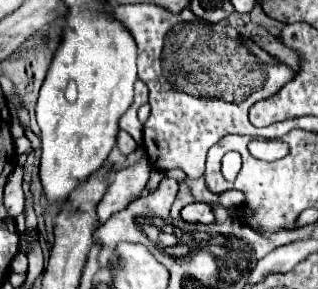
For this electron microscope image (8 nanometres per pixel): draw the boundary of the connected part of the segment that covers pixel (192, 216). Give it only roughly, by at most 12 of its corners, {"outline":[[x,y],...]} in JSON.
{"outline":[[193,202],[181,210],[185,222],[211,224],[213,208]]}

